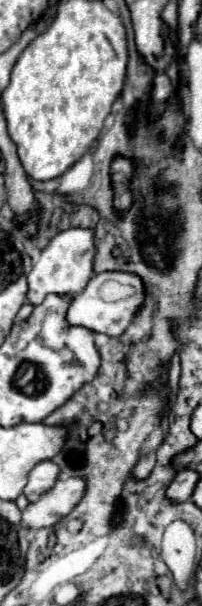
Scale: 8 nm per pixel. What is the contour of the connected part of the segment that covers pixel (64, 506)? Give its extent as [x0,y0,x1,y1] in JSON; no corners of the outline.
[22,477,86,529]

